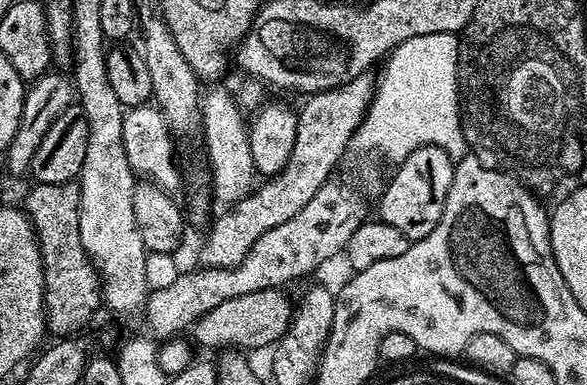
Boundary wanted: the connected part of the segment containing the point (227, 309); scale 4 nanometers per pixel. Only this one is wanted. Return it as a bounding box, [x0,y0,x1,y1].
[192,289,295,351]

